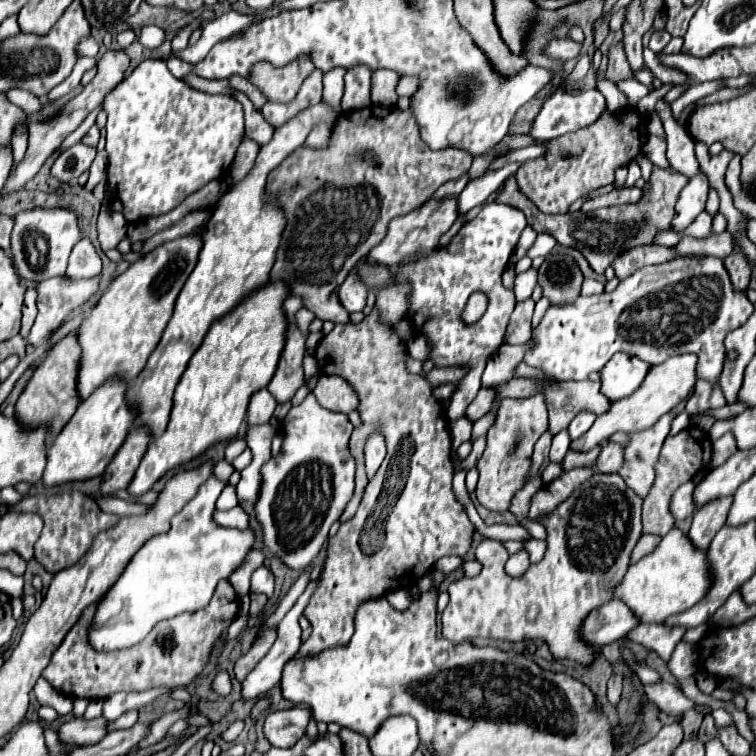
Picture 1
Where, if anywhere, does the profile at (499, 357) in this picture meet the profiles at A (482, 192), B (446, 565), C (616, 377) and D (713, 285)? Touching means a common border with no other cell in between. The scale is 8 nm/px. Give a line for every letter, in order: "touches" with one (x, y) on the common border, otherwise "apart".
A: apart
B: apart
C: apart
D: touches (528, 349)

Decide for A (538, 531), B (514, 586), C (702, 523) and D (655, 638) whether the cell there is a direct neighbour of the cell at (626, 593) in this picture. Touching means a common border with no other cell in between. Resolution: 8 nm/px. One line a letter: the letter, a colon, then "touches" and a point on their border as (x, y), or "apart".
A: apart
B: touches (620, 581)
C: touches (693, 544)
D: touches (651, 622)

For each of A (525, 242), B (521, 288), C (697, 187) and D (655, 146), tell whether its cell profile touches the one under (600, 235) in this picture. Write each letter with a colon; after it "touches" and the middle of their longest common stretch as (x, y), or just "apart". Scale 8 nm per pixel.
A: touches (532, 228)
B: apart
C: touches (678, 199)
D: touches (663, 168)

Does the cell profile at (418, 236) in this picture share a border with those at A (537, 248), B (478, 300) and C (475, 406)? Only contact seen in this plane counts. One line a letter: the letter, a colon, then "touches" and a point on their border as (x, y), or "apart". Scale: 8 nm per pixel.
A: apart
B: apart
C: apart

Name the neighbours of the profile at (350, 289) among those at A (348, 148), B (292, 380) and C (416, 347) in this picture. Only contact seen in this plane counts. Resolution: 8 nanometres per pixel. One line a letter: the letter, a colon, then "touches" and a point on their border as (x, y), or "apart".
A: touches (337, 292)
B: apart
C: apart

